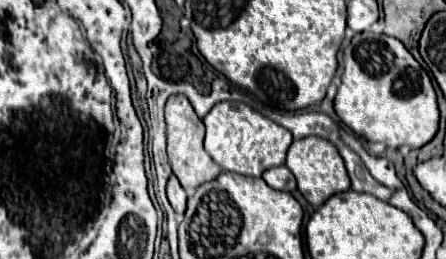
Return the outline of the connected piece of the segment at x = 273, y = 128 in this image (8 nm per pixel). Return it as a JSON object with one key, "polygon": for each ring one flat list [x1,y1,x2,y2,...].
{"polygon":[[224,101,212,107,212,111,204,117,206,139,204,147,210,157,224,169,240,175,258,177,270,167,284,165,286,151,292,143,290,131,282,129,278,123,254,111,250,105,240,101]]}

